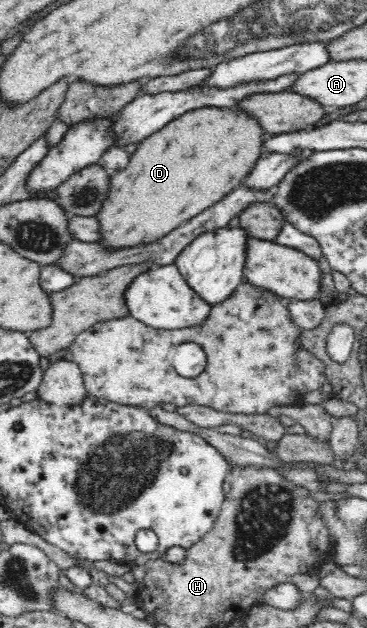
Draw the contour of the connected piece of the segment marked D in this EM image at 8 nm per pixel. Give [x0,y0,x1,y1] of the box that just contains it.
[95,108,263,248]

